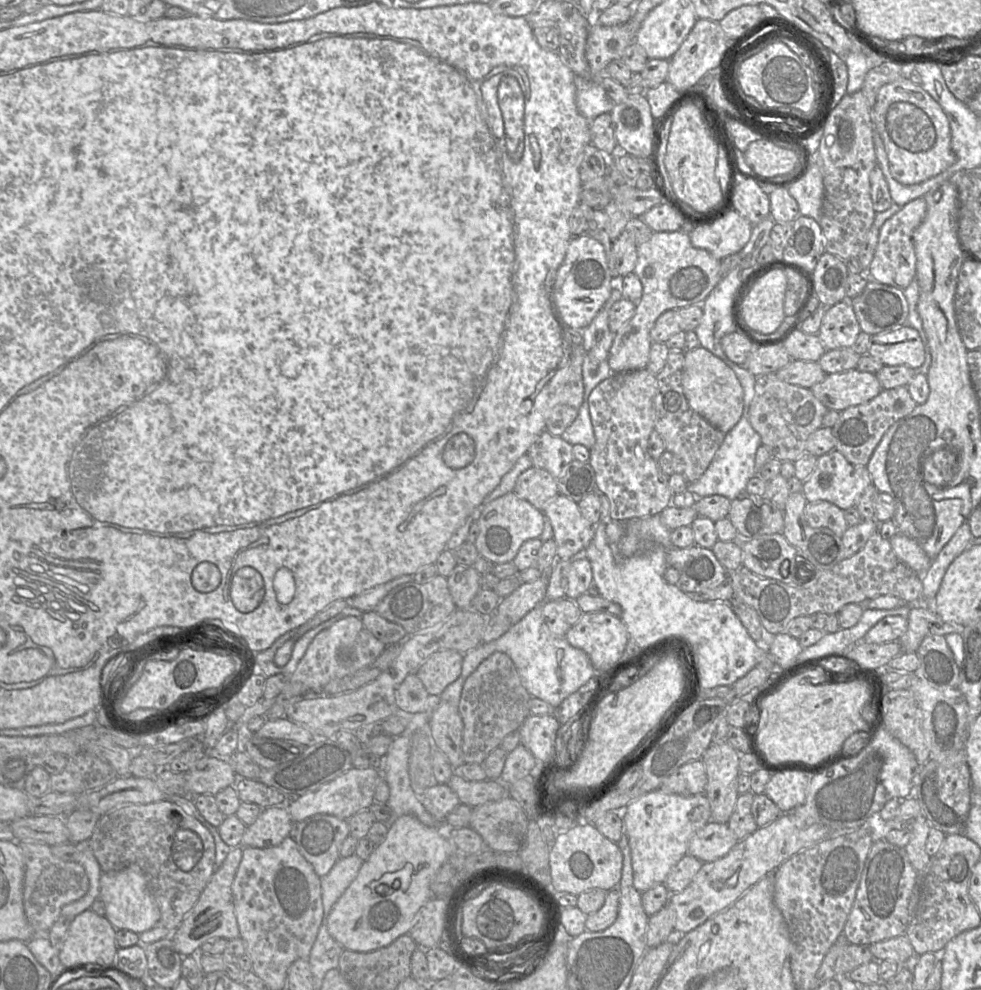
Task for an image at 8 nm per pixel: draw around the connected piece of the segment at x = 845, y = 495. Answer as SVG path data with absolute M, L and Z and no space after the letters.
M834 449L818 457L814 471L803 483L802 493L808 502L826 500L846 510L856 507L861 495L871 484L872 479L867 466L850 463L841 452Z

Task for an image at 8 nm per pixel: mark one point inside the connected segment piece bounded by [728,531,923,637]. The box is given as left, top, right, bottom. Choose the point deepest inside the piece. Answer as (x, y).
(875, 570)

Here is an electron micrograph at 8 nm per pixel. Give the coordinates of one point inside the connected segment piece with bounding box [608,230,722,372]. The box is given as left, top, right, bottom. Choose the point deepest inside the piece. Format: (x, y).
(674, 274)

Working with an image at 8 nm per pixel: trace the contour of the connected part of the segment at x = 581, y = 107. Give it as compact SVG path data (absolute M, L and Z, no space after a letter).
M579 76L574 79L576 107L588 121L602 113L610 113L614 103L608 98L598 78L587 80Z

